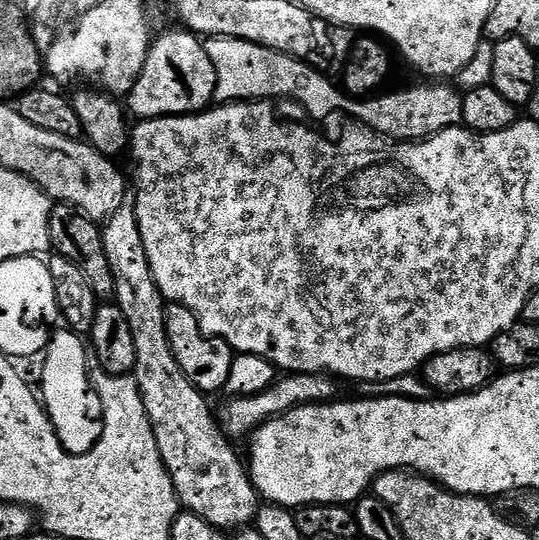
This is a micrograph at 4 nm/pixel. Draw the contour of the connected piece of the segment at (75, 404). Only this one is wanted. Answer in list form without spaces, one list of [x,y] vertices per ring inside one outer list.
[[[62,327],[53,332],[42,357],[40,397],[63,449],[70,455],[91,451],[103,435],[103,403],[88,376],[87,348],[81,336]]]

